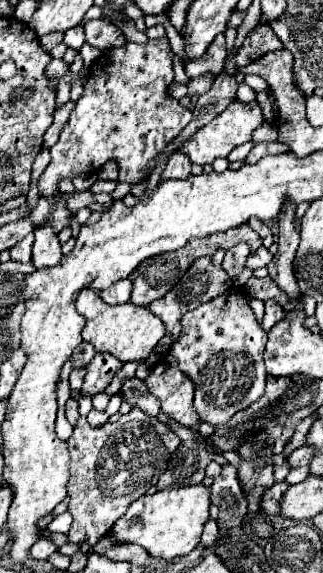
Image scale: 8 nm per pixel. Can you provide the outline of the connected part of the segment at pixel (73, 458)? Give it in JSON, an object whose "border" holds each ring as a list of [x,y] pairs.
{"border":[[[132,408],[128,414],[120,416],[118,422],[108,422],[104,426],[92,428],[86,418],[80,418],[78,424],[74,426],[74,432],[68,440],[68,452],[70,452],[70,480],[68,480],[68,496],[70,496],[70,506],[68,512],[72,514],[74,522],[70,532],[66,534],[68,544],[90,544],[94,546],[102,536],[110,532],[114,522],[126,512],[128,504],[146,494],[148,488],[156,486],[158,478],[166,470],[168,458],[172,452],[180,446],[180,436],[172,432],[164,422],[158,418],[152,418],[144,414],[140,408]]]}

